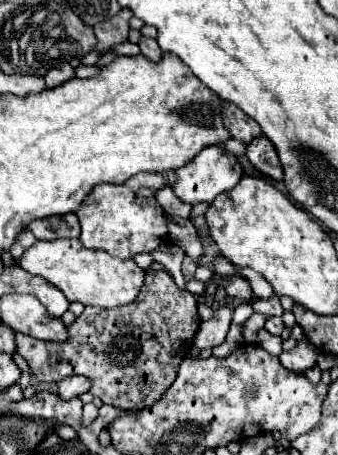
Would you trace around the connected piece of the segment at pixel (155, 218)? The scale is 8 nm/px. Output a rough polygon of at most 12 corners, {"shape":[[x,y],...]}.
{"shape":[[161,173],[93,187],[81,243],[119,259],[167,241]]}

